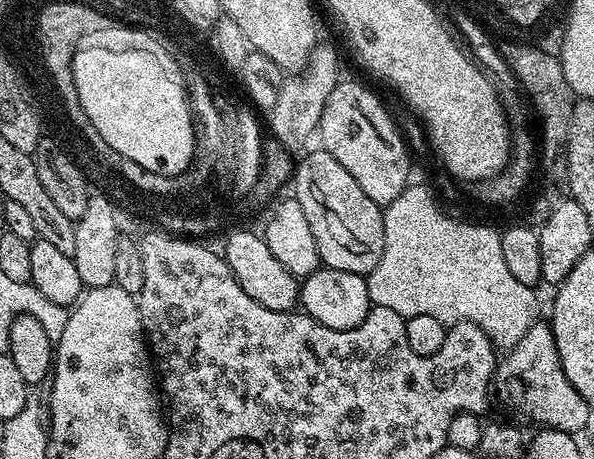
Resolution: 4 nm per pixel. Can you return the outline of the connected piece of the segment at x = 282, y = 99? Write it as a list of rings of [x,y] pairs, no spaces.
[[[318,44],[313,47],[309,59],[305,62],[304,70],[293,72],[281,83],[278,99],[268,111],[269,126],[272,137],[280,140],[294,155],[301,156],[310,149],[315,135],[321,125],[321,113],[325,107],[327,96],[335,93],[339,75],[337,75],[337,54],[329,46]]]

